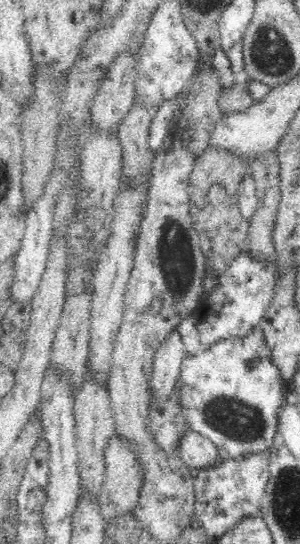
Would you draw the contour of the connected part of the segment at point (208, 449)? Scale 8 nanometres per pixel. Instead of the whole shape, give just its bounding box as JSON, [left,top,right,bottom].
[177,430,222,469]

